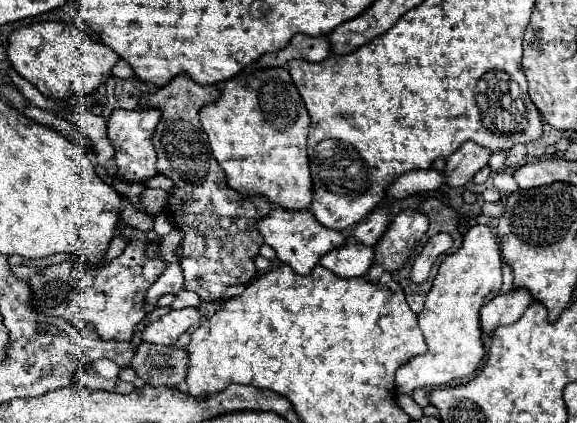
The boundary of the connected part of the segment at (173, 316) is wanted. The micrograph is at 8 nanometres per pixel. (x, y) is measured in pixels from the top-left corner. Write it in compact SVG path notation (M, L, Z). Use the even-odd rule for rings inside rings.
M184 307L184 309L172 309L158 321L150 323L142 339L148 343L158 343L158 345L174 345L176 339L186 333L190 327L198 325L200 321L200 311L198 307Z

